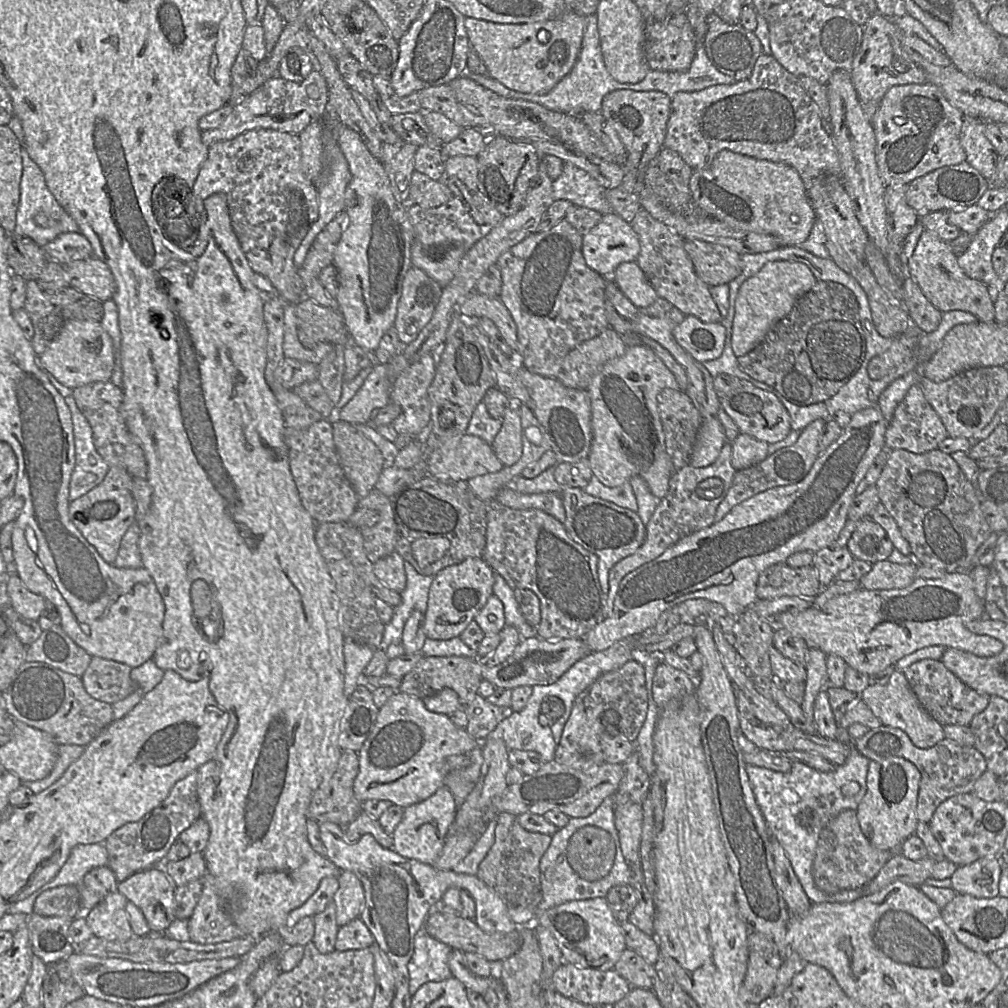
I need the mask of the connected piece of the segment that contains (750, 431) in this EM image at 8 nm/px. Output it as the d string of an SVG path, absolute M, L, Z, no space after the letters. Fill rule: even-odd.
M753 385L740 386L721 397L720 403L742 434L773 444L785 439L792 431L790 415L778 397Z

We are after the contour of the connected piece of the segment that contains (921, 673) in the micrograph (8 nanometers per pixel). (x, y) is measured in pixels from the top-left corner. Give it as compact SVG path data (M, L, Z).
M923 659L907 667L903 674L922 708L941 726L968 726L973 717L982 712L989 703L989 695L978 693L952 672L941 660Z

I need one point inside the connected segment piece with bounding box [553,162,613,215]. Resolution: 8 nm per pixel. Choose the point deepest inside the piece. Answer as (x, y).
(574, 184)

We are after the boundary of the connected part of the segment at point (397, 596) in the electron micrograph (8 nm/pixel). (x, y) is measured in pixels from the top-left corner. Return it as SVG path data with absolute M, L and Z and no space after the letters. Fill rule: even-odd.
M348 521L316 523L315 540L335 583L340 601L339 625L344 636L377 650L383 638L385 623L377 614L376 597L394 607L400 604L401 594L377 578L373 571L374 563L366 555L361 530Z

